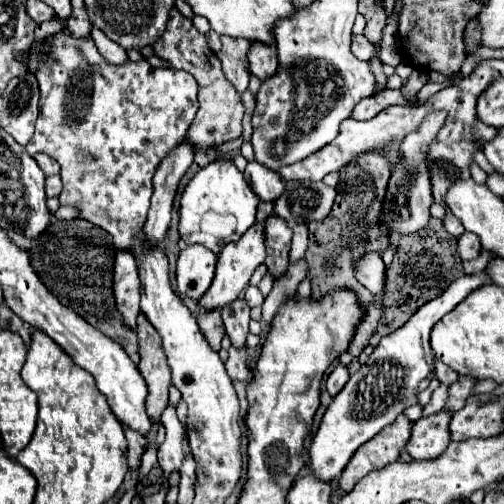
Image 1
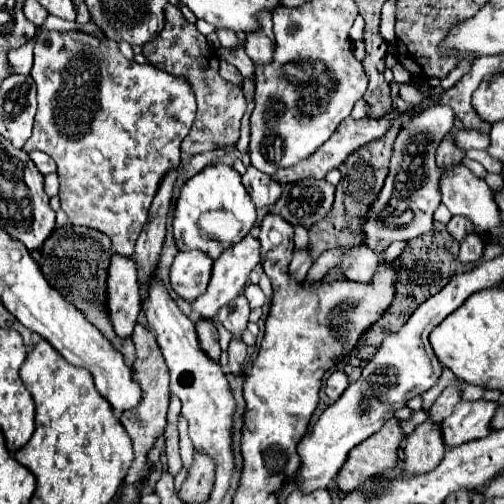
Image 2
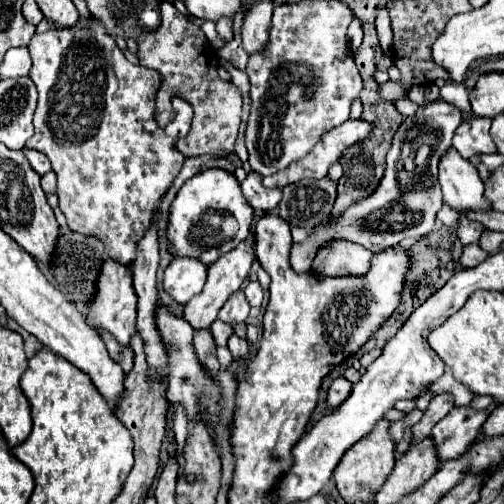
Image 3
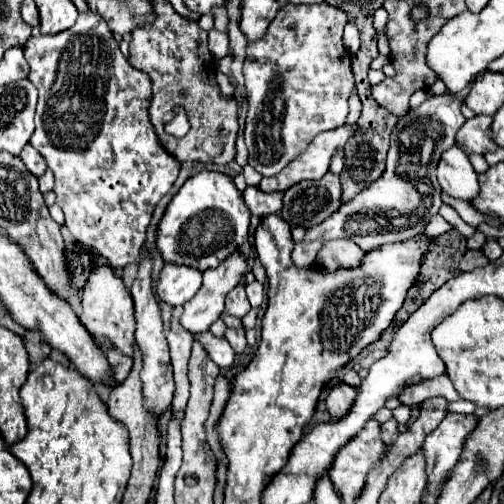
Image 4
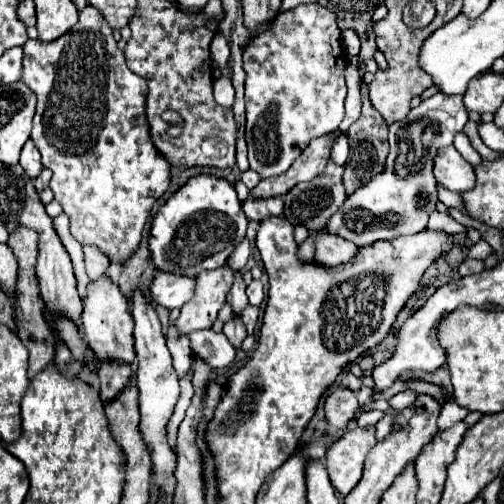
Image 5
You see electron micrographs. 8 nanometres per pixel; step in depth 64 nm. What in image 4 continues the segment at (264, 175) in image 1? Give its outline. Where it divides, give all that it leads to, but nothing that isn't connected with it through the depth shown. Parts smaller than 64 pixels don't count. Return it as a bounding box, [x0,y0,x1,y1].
[244,186,282,218]

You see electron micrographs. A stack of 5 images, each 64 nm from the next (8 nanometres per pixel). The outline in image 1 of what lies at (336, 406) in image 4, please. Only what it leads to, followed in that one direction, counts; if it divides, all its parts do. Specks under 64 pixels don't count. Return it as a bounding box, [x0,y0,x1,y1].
[326,366,350,396]

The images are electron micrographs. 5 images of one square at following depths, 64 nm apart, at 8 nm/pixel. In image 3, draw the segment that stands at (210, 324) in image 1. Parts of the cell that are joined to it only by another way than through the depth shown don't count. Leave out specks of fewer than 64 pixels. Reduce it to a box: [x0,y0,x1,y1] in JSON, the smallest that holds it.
[194,330,220,378]

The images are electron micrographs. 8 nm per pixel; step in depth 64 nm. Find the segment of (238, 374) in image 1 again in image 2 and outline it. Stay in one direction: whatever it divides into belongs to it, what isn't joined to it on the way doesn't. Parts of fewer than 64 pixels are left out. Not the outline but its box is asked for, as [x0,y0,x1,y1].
[228,338,246,374]

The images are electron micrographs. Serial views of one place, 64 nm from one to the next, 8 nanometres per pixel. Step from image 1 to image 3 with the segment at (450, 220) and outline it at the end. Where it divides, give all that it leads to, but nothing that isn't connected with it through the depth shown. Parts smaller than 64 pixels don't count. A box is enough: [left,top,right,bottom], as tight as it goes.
[456,218,484,246]

